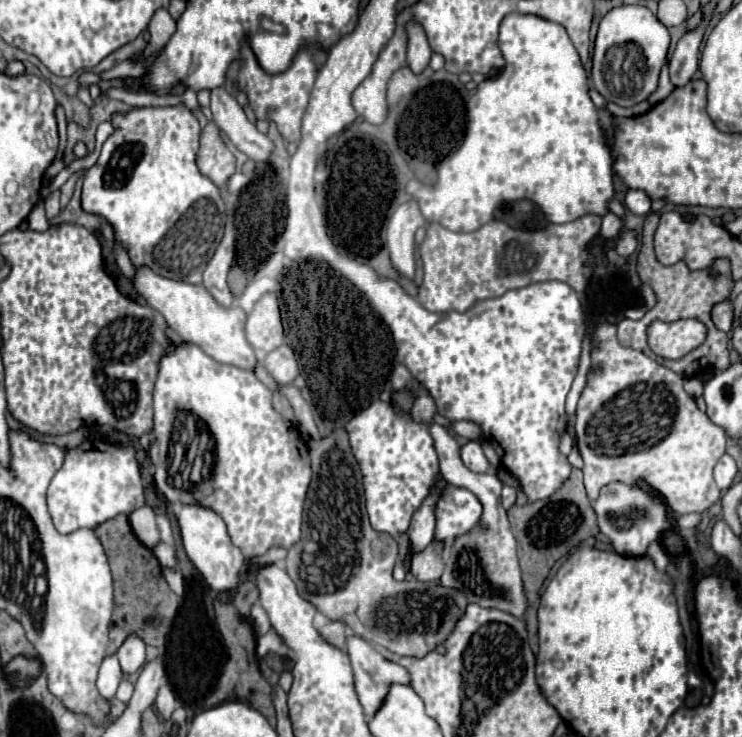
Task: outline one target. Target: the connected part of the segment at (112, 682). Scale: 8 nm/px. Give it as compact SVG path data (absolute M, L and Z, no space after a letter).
M117 655L105 657L105 661L99 667L99 677L97 677L99 693L105 699L113 699L115 697L115 691L117 691L117 687L121 683L121 679L123 679L123 671L121 671L121 665L119 665Z

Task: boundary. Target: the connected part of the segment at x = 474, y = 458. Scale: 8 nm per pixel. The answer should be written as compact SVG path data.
M471 441L471 443L467 443L467 445L461 447L461 459L475 473L489 471L489 461L483 455L483 449L481 449L481 445L477 441Z

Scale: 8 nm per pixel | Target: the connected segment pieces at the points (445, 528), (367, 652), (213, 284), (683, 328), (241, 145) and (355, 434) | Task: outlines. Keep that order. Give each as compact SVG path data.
M447 485L437 505L435 539L451 543L457 535L467 533L479 521L481 511L483 507L471 491Z
M349 637L347 653L351 657L351 665L353 665L353 673L355 673L355 691L359 695L359 701L361 701L363 709L365 709L365 715L369 719L373 719L373 715L381 709L381 705L383 705L383 701L385 701L387 693L389 693L389 687L393 683L409 685L411 683L411 675L407 673L405 667L401 667L399 663L387 659L383 651L373 649L367 641L363 641L359 637Z
M225 227L225 235L205 267L203 273L203 287L217 299L217 303L229 307L233 305L233 295L227 287L227 273L235 259L235 233L231 227Z
M679 319L673 323L653 321L647 329L649 347L663 359L681 359L697 349L707 335L707 327L697 319Z
M225 87L211 89L211 113L213 121L239 151L257 163L271 163L275 143L257 131L257 127L245 117L243 107Z
M383 401L371 403L371 407L355 415L345 427L353 455L361 467L371 527L399 537L399 533L409 529L411 515L419 509L419 503L423 503L439 477L439 461L429 427Z

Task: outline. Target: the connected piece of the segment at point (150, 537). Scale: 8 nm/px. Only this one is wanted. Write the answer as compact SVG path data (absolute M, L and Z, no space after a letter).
M145 505L139 511L133 511L129 515L129 521L131 521L131 527L133 527L139 541L143 541L151 549L155 545L159 545L161 535L159 535L159 527L157 527L157 521L155 521L155 511L151 507Z

